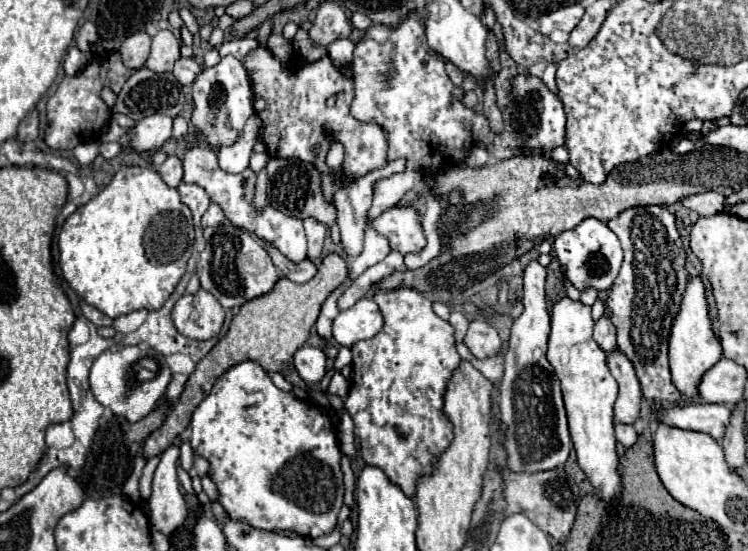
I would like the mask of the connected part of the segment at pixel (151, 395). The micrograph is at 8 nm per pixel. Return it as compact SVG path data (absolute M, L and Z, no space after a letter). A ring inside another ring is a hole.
M129 345L117 351L101 353L91 367L89 383L95 399L101 405L111 407L115 415L135 423L155 409L155 403L165 395L171 377L169 365L159 351L147 345Z

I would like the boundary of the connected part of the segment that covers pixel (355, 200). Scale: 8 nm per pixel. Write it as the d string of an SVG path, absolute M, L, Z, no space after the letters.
M395 159L379 171L367 173L365 177L355 179L355 181L341 183L341 189L333 197L333 205L337 209L341 245L347 255L351 255L351 257L361 255L365 217L373 203L373 183L377 183L377 179L385 179L385 177L401 173L401 171L405 171L405 159Z

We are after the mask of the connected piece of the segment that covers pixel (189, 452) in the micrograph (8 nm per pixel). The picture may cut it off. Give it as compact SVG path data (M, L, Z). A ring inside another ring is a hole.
M183 441L179 449L181 449L181 455L179 455L179 463L181 463L181 467L183 467L185 471L189 471L189 469L193 467L193 449L191 449L189 441Z

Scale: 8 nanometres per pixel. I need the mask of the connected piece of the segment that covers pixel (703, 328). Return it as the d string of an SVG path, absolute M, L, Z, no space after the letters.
M689 279L687 291L683 295L681 309L675 317L675 323L671 327L671 337L669 337L669 367L671 367L671 381L679 389L679 393L687 399L701 399L699 397L699 383L719 359L723 351L717 341L717 335L713 333L711 317L707 311L707 301L705 301L705 287L701 279Z

